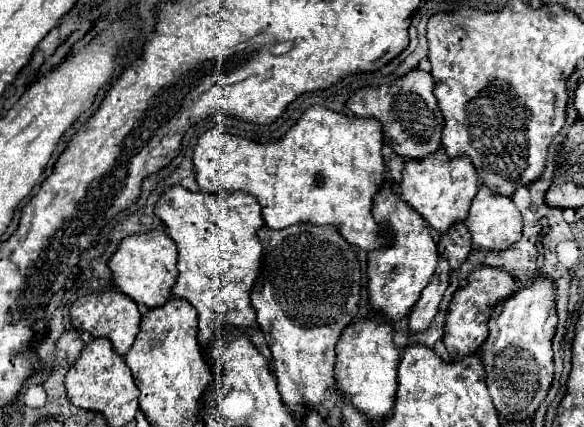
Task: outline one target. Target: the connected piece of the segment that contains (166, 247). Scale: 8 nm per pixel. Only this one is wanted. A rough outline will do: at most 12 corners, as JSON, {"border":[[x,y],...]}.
{"border":[[150,230],[108,262],[120,292],[154,308],[170,298],[176,244]]}

